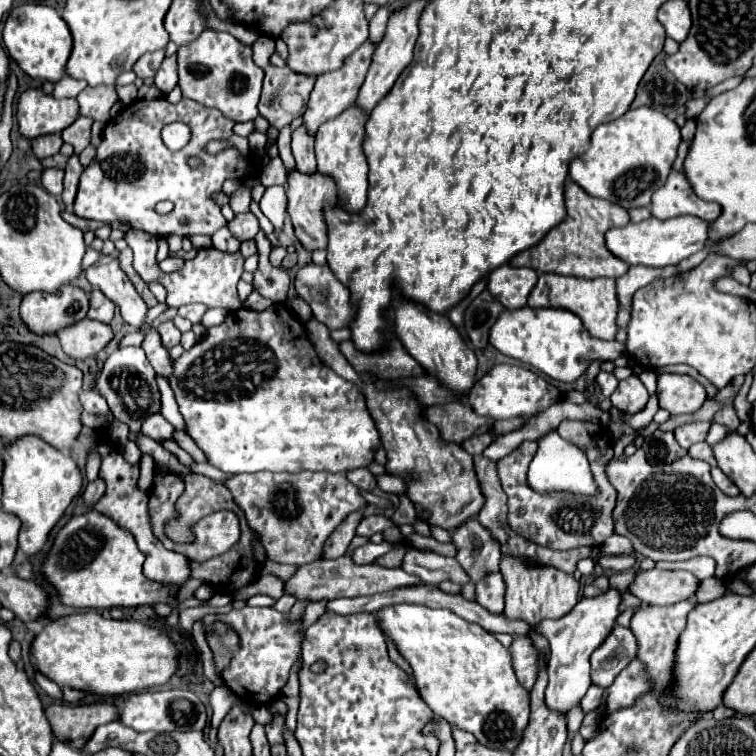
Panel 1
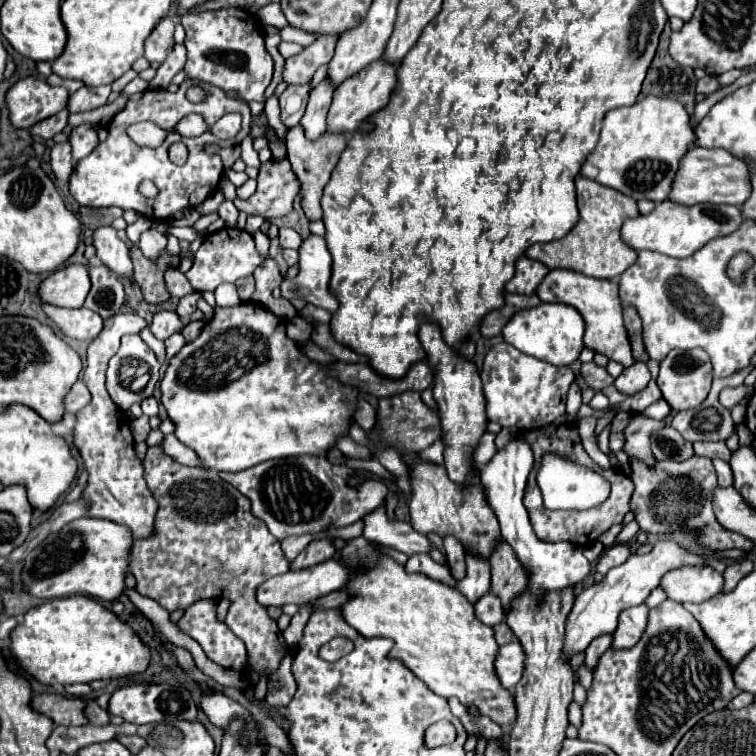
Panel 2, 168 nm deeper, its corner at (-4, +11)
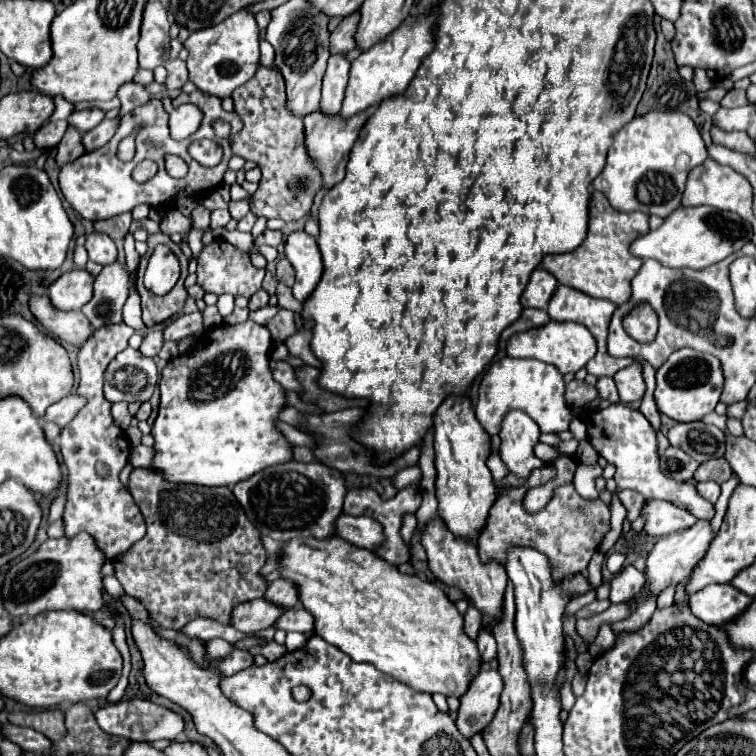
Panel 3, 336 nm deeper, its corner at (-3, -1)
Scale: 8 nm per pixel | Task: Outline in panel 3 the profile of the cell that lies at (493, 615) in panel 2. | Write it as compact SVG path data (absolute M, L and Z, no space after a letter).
M482 630L476 642L478 642L478 652L482 656L482 662L490 662L496 658L496 640L490 632Z

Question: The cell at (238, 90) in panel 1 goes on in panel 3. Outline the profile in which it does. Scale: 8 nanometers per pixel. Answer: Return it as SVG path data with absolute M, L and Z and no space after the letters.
M250 10L236 12L234 16L228 16L222 24L216 24L214 28L192 32L184 42L184 48L190 52L186 60L190 82L194 82L198 90L208 92L212 96L218 96L218 98L230 96L234 88L238 88L240 84L246 84L254 76L260 64L258 38L260 38L260 30Z

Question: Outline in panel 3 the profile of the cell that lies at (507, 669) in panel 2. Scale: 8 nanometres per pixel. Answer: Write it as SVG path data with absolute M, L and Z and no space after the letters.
M498 670L478 672L476 680L470 682L466 696L460 696L460 708L456 726L466 736L472 738L476 732L482 732L494 712L498 710L498 700L502 694L502 676Z

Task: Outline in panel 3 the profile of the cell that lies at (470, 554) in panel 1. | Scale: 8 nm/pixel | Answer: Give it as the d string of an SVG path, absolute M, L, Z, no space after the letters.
M470 606L470 608L468 608L468 612L464 614L464 632L466 632L472 640L476 640L476 638L478 638L480 622L482 622L480 612L478 612L474 606Z

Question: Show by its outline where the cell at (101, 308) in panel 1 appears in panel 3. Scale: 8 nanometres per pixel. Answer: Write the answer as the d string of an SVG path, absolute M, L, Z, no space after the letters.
M118 260L104 266L94 282L94 300L82 308L92 328L122 322L122 306L128 298L128 288L130 274Z

